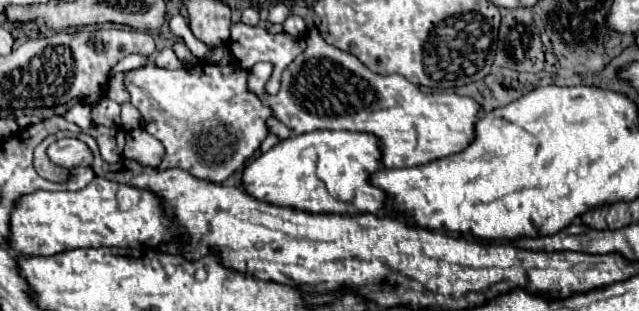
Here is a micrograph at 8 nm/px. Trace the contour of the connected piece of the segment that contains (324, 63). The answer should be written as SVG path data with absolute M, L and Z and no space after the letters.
M316 27L306 33L308 49L284 71L282 87L278 95L268 95L264 91L266 75L262 75L262 63L254 65L248 73L250 89L274 109L278 121L288 125L294 133L310 133L318 129L348 129L348 131L364 131L380 137L380 143L386 147L386 157L382 163L388 169L394 167L418 167L428 165L436 159L454 155L464 151L474 141L474 127L478 121L478 113L482 105L472 97L462 97L450 91L422 91L419 86L412 85L406 77L400 75L376 75L368 67L364 67L354 55L344 53L332 45L328 45Z

